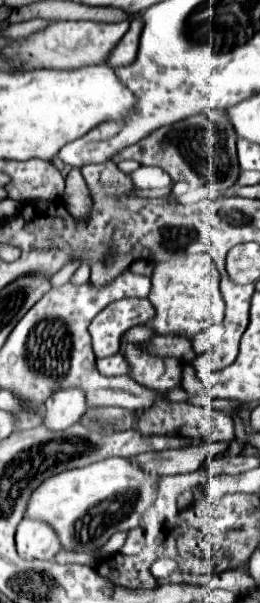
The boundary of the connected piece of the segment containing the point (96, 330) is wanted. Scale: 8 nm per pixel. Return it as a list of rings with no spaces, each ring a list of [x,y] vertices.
[[[122,298],[108,304],[90,324],[92,350],[96,358],[114,356],[118,352],[120,336],[132,326],[140,326],[154,316],[154,308],[146,298]]]

